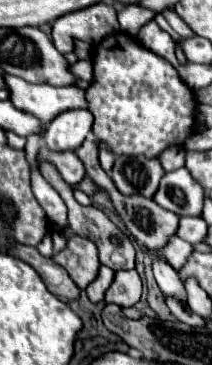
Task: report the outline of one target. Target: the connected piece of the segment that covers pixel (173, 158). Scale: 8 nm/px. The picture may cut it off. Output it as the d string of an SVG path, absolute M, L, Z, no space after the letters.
M166 149L164 155L160 155L160 163L164 167L164 171L174 171L180 169L184 165L184 149Z

